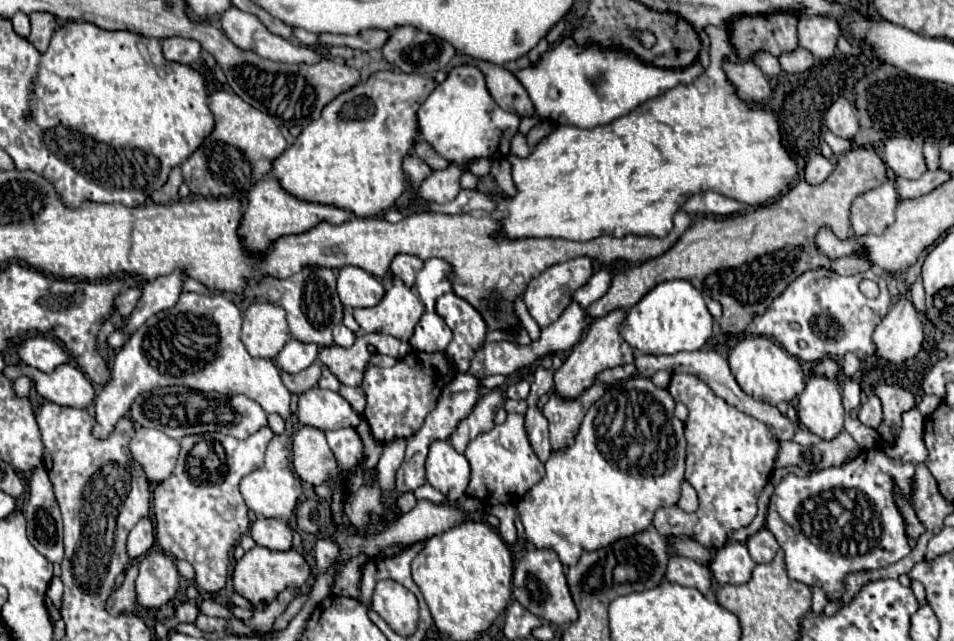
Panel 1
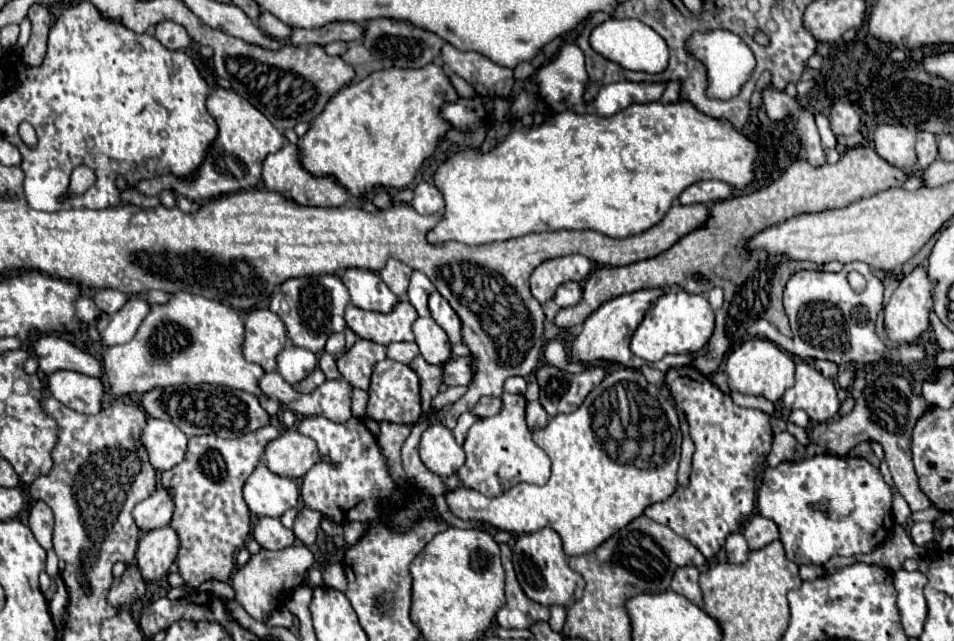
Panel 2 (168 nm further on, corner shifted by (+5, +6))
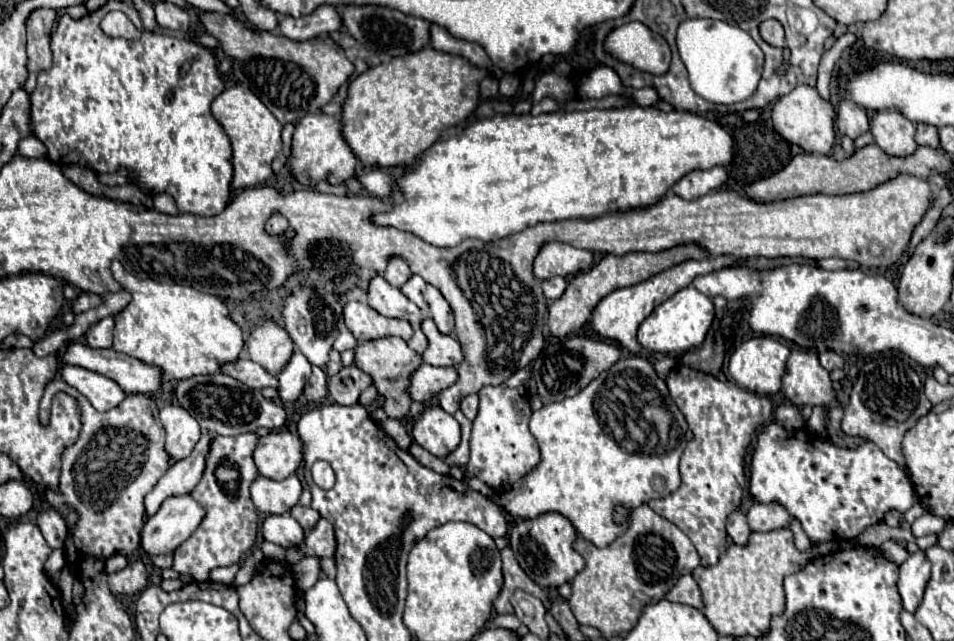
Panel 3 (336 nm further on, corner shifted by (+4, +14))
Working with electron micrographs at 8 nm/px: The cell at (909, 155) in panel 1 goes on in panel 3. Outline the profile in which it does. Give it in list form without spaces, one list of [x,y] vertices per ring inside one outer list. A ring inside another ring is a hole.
[[[892,110],[874,114],[870,130],[878,146],[888,156],[910,156],[918,148],[918,144],[914,142],[916,124],[908,118],[902,118],[902,114],[894,114]]]

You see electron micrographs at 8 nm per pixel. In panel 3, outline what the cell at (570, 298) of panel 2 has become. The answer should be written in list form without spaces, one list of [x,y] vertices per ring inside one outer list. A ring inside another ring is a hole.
[[[562,276],[542,280],[542,290],[548,300],[558,300],[562,296],[562,290],[566,290],[566,280]]]

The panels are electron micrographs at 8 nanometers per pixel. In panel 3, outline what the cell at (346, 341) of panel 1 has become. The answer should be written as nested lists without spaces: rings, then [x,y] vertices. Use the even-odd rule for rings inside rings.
[[[342,330],[334,342],[334,350],[344,352],[344,350],[354,350],[356,348],[356,338],[350,334],[350,330]]]

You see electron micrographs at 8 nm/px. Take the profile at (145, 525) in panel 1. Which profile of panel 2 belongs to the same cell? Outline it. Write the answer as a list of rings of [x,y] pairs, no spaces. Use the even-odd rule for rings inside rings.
[[[157,488],[147,500],[139,502],[133,508],[133,520],[137,528],[143,532],[167,526],[171,514],[173,514],[173,502],[169,502],[169,494],[165,494],[165,490],[161,488]]]

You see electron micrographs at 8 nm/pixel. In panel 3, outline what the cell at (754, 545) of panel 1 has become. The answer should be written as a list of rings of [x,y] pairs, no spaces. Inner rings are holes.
[[[756,502],[748,510],[748,526],[754,532],[770,532],[776,528],[784,528],[788,526],[788,522],[790,522],[790,514],[778,502],[770,502],[770,504]]]

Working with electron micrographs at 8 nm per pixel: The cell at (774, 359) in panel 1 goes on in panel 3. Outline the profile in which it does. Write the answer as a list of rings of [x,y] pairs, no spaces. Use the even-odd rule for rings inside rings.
[[[754,336],[754,338],[746,340],[730,356],[728,370],[740,388],[744,388],[752,394],[758,394],[758,396],[770,396],[770,394],[776,394],[782,386],[782,376],[786,372],[788,356],[790,356],[790,350],[780,340],[770,338],[770,336]]]

